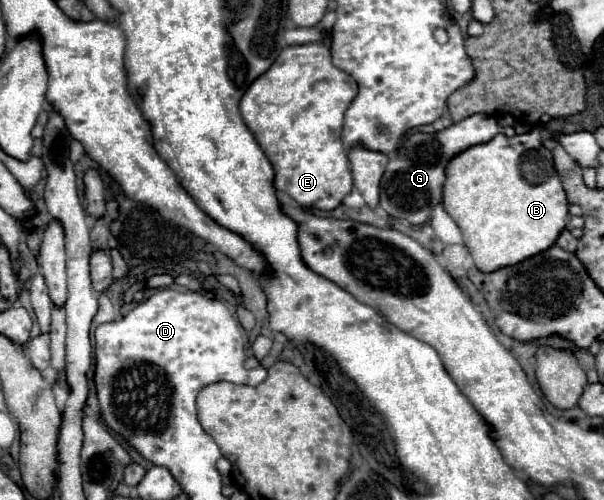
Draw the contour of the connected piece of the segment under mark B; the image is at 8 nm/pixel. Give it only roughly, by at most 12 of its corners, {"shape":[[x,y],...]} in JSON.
{"shape":[[542,129],[446,167],[482,273],[550,249],[568,201]]}

